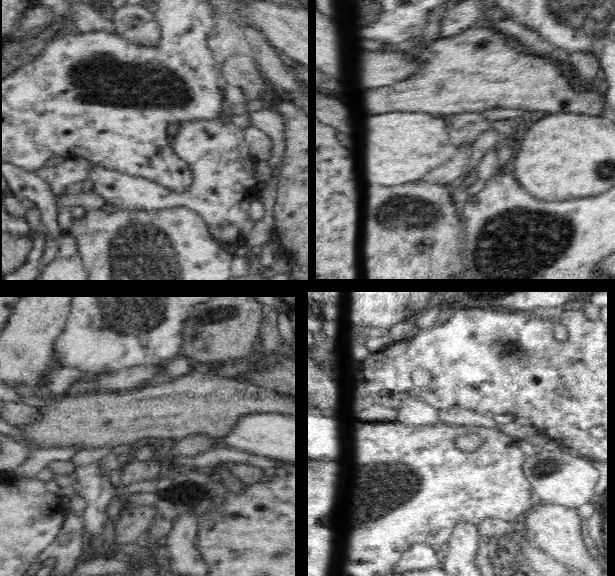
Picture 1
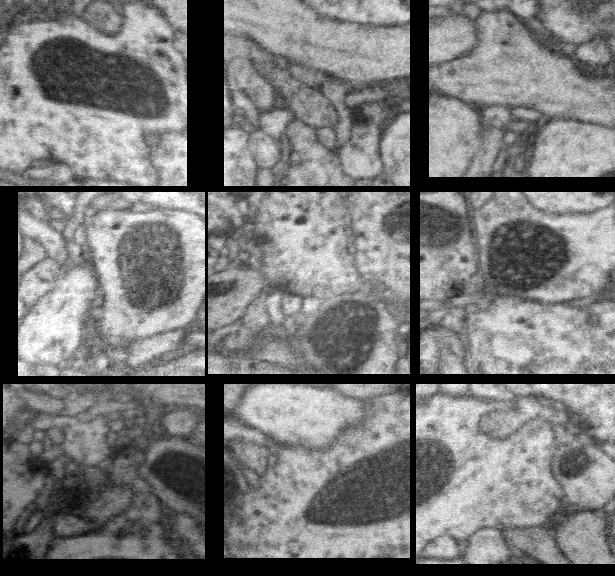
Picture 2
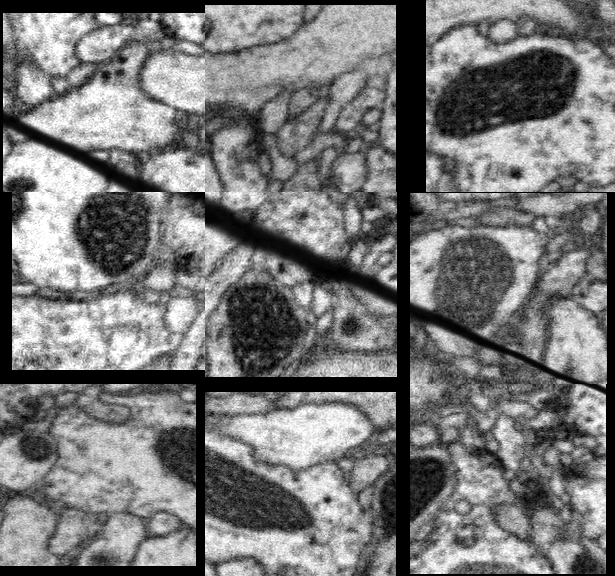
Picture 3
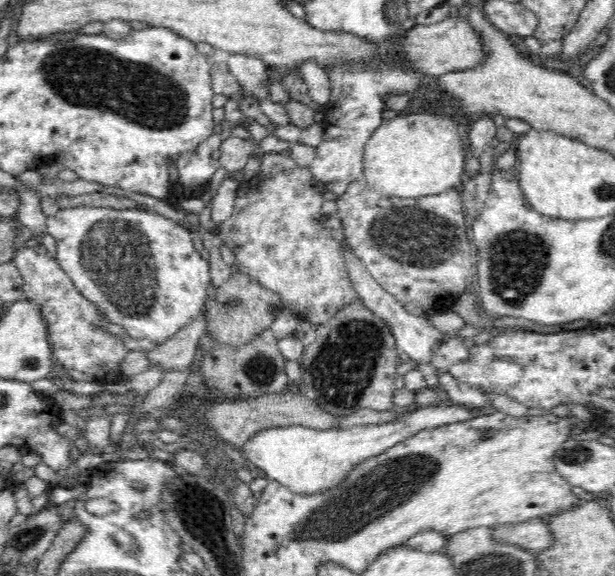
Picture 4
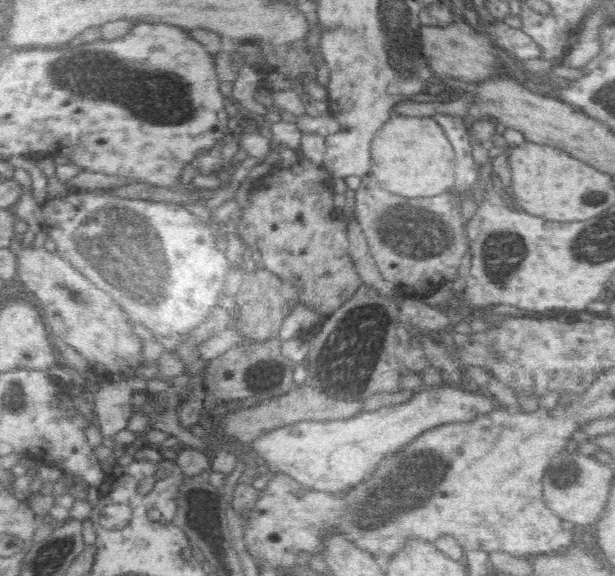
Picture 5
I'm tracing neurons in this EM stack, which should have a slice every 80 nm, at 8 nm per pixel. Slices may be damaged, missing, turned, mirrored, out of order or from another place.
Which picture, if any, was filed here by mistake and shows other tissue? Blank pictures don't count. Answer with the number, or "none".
none

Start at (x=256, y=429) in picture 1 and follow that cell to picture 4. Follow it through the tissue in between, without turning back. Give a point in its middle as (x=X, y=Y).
(x=309, y=462)

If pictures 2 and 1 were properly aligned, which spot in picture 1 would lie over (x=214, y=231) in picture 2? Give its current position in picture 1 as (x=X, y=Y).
(x=225, y=231)

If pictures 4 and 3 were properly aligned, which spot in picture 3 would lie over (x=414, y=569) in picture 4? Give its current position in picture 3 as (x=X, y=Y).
(x=172, y=546)

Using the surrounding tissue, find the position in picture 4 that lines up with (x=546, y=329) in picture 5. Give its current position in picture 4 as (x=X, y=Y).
(x=557, y=343)

